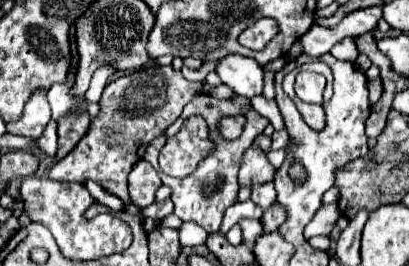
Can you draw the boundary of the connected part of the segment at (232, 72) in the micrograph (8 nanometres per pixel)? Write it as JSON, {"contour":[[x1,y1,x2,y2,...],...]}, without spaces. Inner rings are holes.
{"contour":[[227,55,215,67,221,81,237,95,253,97,263,91,263,69,257,61,241,55]]}

